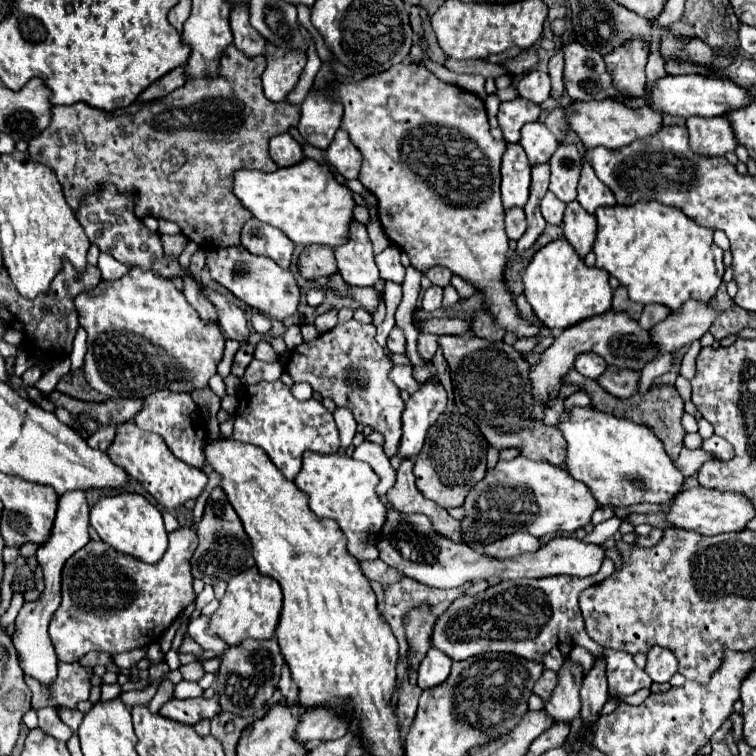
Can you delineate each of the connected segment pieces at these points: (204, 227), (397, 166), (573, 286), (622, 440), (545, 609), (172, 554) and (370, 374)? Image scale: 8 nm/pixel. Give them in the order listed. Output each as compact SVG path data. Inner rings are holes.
M230 44L222 58L216 76L204 80L188 80L184 86L176 88L164 98L152 102L134 102L126 110L100 112L88 108L88 104L52 106L52 116L48 128L34 136L28 144L28 152L34 160L52 168L64 188L66 202L70 208L78 208L80 198L88 192L96 192L100 182L110 182L120 188L120 192L136 192L136 216L164 218L180 226L182 234L202 244L202 248L224 248L240 242L242 226L252 218L236 204L236 196L230 192L232 172L240 168L256 168L274 172L276 164L268 162L268 140L292 126L298 126L300 106L280 102L272 104L262 94L260 76L266 68L264 56L246 56L234 44Z
M402 62L386 72L380 72L376 76L368 76L360 82L342 82L336 84L336 88L332 90L334 98L342 100L344 104L344 116L342 116L342 130L346 130L350 134L352 144L360 150L362 154L362 170L358 180L362 182L362 186L366 190L370 190L376 200L378 200L378 220L388 236L388 240L400 248L402 252L408 254L412 266L420 272L426 272L432 266L444 266L450 272L454 272L456 276L464 278L466 282L470 282L478 292L482 292L482 300L484 300L484 308L492 314L494 322L498 328L512 332L516 338L534 338L540 334L542 324L540 322L528 322L520 316L520 310L516 306L516 302L512 300L512 294L508 290L508 284L504 280L504 268L506 268L506 260L508 260L508 236L504 232L504 208L500 202L500 162L502 162L502 154L506 150L506 140L496 140L490 134L490 124L488 124L488 116L486 116L486 108L484 108L484 100L460 86L454 84L446 84L442 80L438 80L432 72L428 72L424 66L416 66L410 62Z
M558 238L554 242L548 242L546 246L542 246L534 258L530 260L530 264L526 266L524 274L522 274L522 284L524 284L524 296L528 300L528 304L532 306L534 314L538 316L538 320L548 326L548 328L570 328L586 318L592 318L592 316L598 316L598 314L604 314L608 312L608 304L612 304L612 288L608 284L608 274L604 270L598 270L598 268L586 268L584 262L576 256L576 252L572 250L572 246L564 240L564 238Z
M574 406L570 412L564 410L558 418L556 428L562 432L566 440L566 472L588 486L592 496L600 506L614 506L614 508L626 508L640 502L652 502L652 504L672 504L672 498L682 488L682 474L674 466L674 462L666 456L664 446L660 440L656 440L654 432L644 428L642 424L634 424L630 420L616 418L612 414L604 414L592 406L582 408Z
M606 564L598 574L588 578L552 576L544 580L504 580L484 592L478 592L476 596L460 596L436 618L430 636L432 648L444 652L452 660L466 660L484 652L510 652L528 660L542 662L542 656L548 652L548 648L560 644L578 644L588 648L594 656L604 656L608 666L606 676L610 694L634 694L640 688L650 688L650 676L634 664L628 652L602 648L584 632L578 594L588 586L602 582L612 572L614 568L608 568Z
M194 528L170 532L168 550L156 564L140 564L140 560L108 548L102 540L90 540L80 548L64 566L62 604L48 628L58 660L76 662L92 650L118 654L158 642L164 630L194 600L190 558L196 540Z
M356 320L338 324L334 330L320 334L312 342L302 342L296 346L284 372L290 374L294 382L308 382L314 392L322 398L332 398L336 406L346 406L358 424L370 426L374 432L384 436L384 454L388 458L398 454L402 438L402 410L404 402L400 390L388 380L388 370L392 362L386 358L382 346L374 340L376 326L360 324Z

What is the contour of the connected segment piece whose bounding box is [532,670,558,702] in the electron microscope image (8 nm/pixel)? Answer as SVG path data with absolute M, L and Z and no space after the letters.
M544 670L544 672L542 672L542 676L538 678L538 682L534 684L532 692L534 692L536 696L540 696L540 698L546 702L546 700L550 698L552 690L556 688L556 680L558 680L556 672L552 672L552 670Z

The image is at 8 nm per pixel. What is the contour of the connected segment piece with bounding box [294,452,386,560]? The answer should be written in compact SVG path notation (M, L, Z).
M304 452L302 470L294 478L294 484L308 494L310 510L322 518L332 518L338 522L340 530L348 540L348 552L358 560L374 560L376 552L376 536L384 524L386 506L374 492L378 484L376 472L364 462L356 462L350 456L342 454L320 454L320 452Z

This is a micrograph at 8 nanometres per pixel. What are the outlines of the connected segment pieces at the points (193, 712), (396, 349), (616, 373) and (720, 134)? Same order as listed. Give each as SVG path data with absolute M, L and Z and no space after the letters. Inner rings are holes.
M190 698L190 700L170 700L160 708L160 714L184 724L196 724L202 718L214 718L222 712L216 698Z
M394 326L390 336L388 336L388 350L394 352L394 354L404 354L406 352L406 336L398 326Z
M608 366L606 372L598 378L598 384L616 398L628 398L638 390L640 372L630 368L612 368Z
M692 116L686 120L690 132L690 148L704 156L722 156L736 148L736 138L728 118L700 118Z

